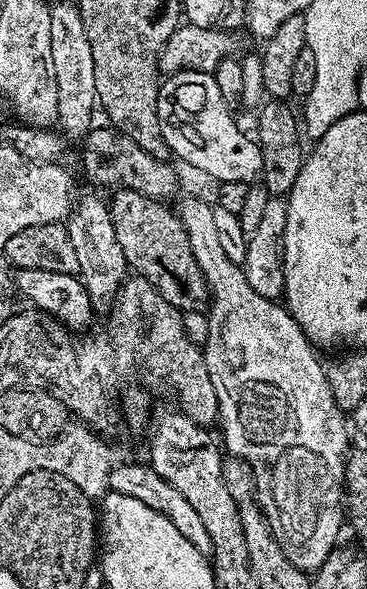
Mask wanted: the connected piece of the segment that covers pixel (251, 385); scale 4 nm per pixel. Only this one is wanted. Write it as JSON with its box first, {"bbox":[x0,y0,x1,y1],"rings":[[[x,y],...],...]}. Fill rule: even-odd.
{"bbox":[178,198,350,572],"rings":[[[188,198],[178,206],[178,215],[190,238],[194,260],[198,260],[198,268],[202,268],[208,285],[209,335],[202,349],[210,384],[214,384],[218,396],[218,426],[224,429],[223,449],[247,466],[256,502],[274,532],[274,540],[278,540],[278,548],[286,552],[286,560],[290,560],[294,568],[314,572],[326,564],[330,552],[337,547],[340,525],[346,522],[342,503],[345,501],[344,463],[350,450],[350,426],[345,411],[330,392],[325,365],[316,359],[317,351],[292,319],[287,306],[258,296],[258,292],[246,284],[242,267],[234,264],[220,247],[212,206],[200,198]]]}

